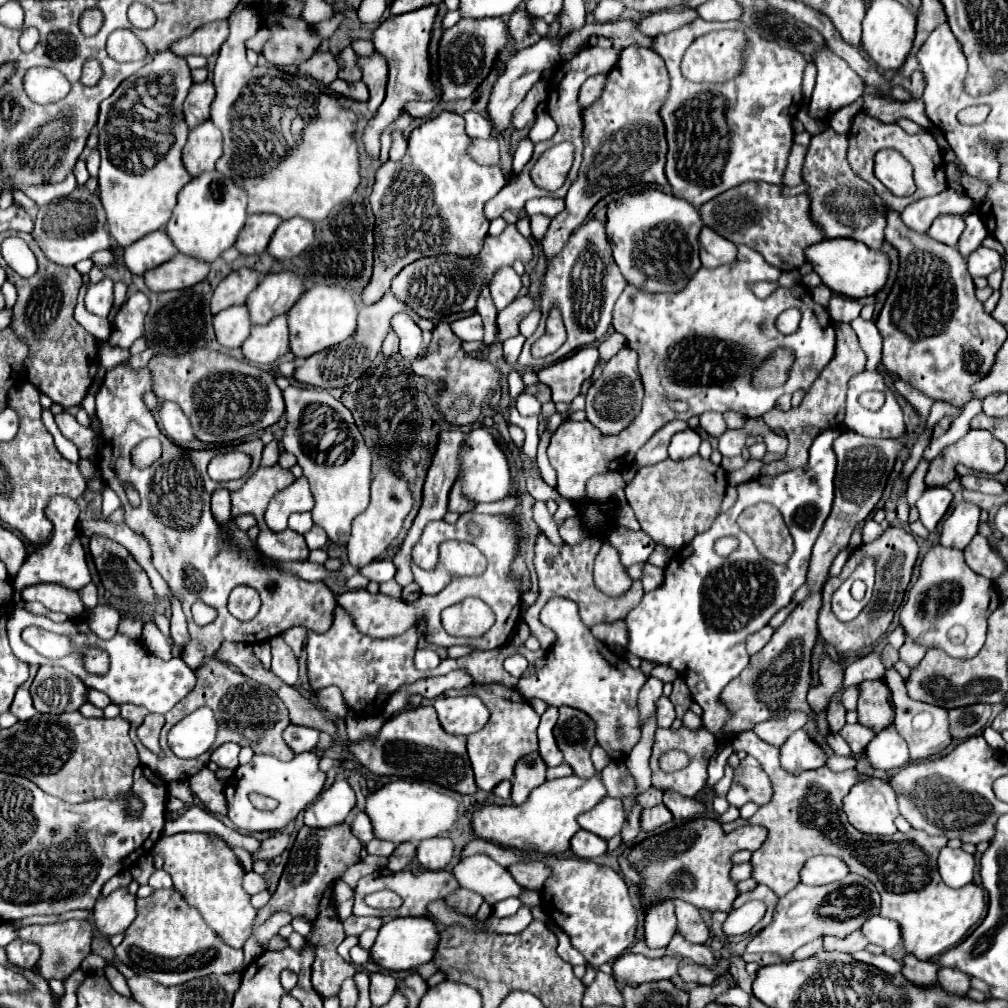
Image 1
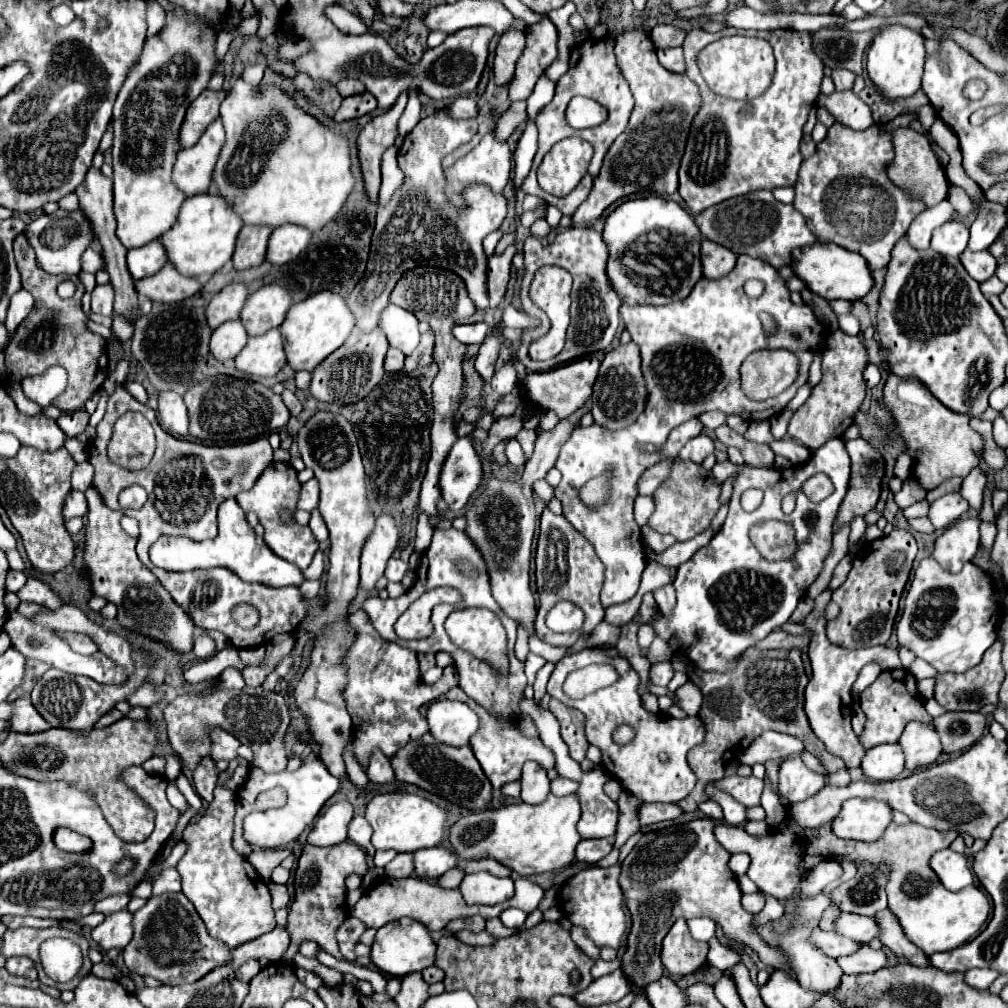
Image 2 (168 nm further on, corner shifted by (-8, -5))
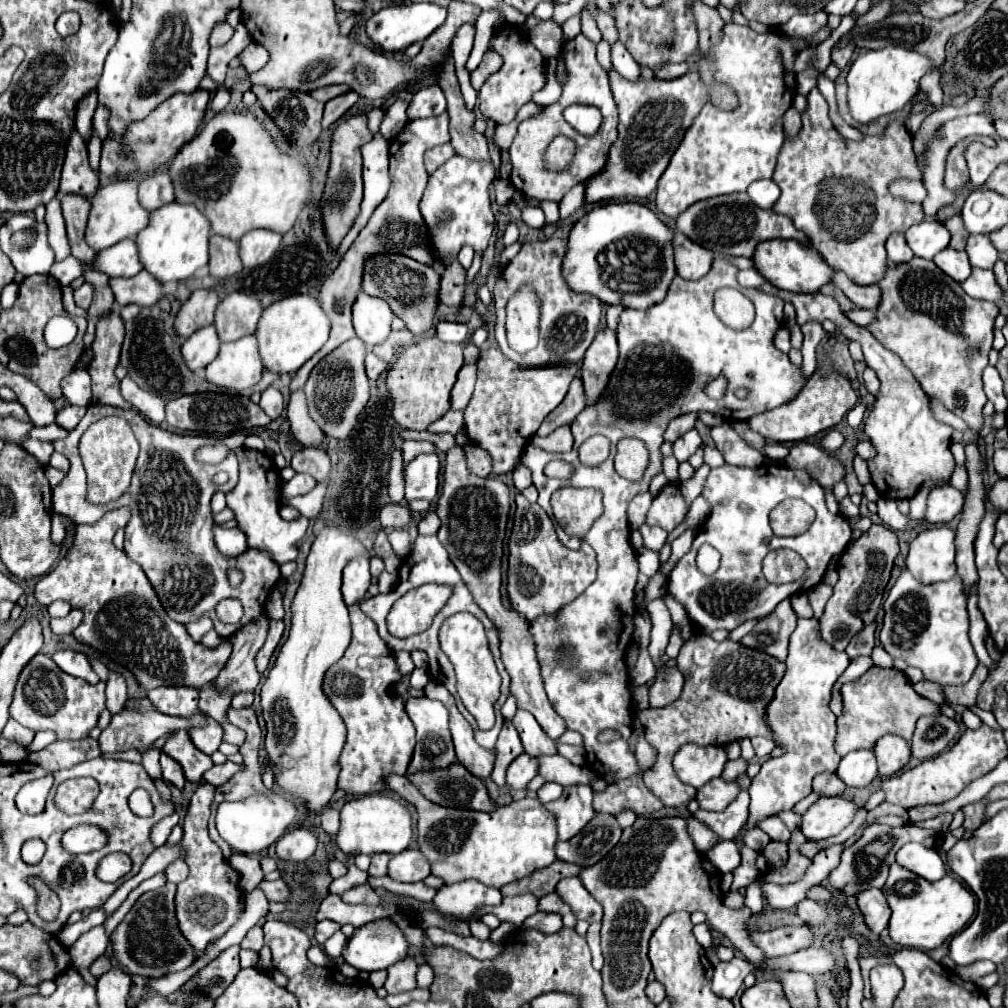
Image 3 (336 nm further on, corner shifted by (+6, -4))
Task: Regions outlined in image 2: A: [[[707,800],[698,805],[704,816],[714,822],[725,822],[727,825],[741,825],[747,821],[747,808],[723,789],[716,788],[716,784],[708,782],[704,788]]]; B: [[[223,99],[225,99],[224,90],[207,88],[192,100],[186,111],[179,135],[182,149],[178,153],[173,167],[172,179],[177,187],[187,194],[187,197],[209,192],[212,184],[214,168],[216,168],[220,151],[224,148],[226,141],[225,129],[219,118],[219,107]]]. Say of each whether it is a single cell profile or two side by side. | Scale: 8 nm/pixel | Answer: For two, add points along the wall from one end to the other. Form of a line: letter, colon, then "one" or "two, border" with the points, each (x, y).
A: two, border (707, 800), (713, 800), (722, 810), (722, 820)
B: two, border (218, 118), (203, 131), (197, 141), (191, 146), (182, 149)

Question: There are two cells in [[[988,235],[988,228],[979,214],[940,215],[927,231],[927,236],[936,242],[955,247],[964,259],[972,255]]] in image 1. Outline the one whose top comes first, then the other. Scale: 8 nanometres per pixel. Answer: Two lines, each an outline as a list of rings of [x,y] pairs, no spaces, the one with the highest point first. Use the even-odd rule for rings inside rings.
[[[979,214],[965,215],[964,221],[966,227],[962,231],[955,248],[965,259],[967,256],[972,255],[972,252],[976,251],[976,248],[981,246],[984,238],[986,238],[989,233],[986,224],[984,224],[984,220],[982,220],[982,216]]]
[[[940,215],[932,221],[927,236],[946,246],[955,247],[965,227],[964,216]]]

